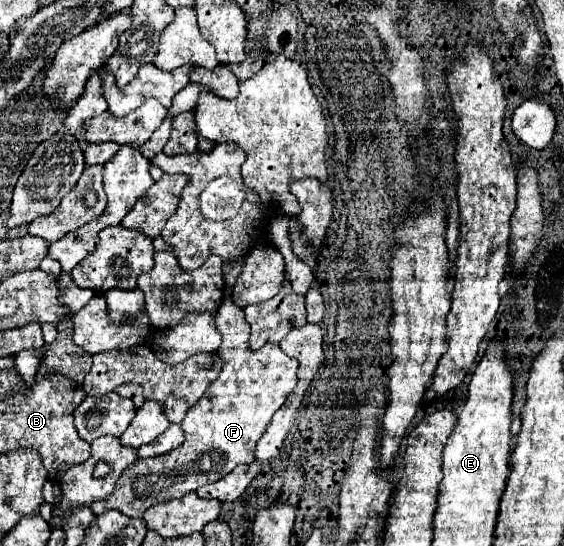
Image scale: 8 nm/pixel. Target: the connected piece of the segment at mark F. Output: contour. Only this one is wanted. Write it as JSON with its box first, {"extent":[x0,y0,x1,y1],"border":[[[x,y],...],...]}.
{"extent":[91,296,297,518],"border":[[[229,296],[221,302],[215,314],[215,324],[223,336],[219,348],[223,368],[217,380],[183,418],[183,446],[155,458],[135,460],[123,472],[121,480],[117,480],[113,494],[107,500],[91,504],[95,514],[115,508],[137,518],[143,516],[143,512],[155,502],[167,502],[187,492],[195,492],[199,486],[221,480],[235,466],[255,462],[253,450],[261,434],[297,384],[297,360],[289,358],[279,344],[265,344],[261,350],[253,352],[249,348],[249,324],[243,310],[229,302]]]}

